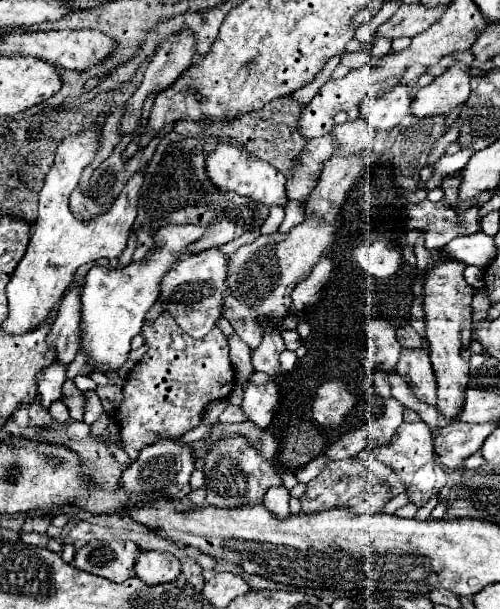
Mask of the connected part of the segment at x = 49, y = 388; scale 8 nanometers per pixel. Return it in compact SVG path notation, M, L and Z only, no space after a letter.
M56 362L44 368L42 372L38 372L36 382L38 382L38 396L40 396L42 408L48 410L54 400L60 400L64 380L66 380L66 366L60 366Z

